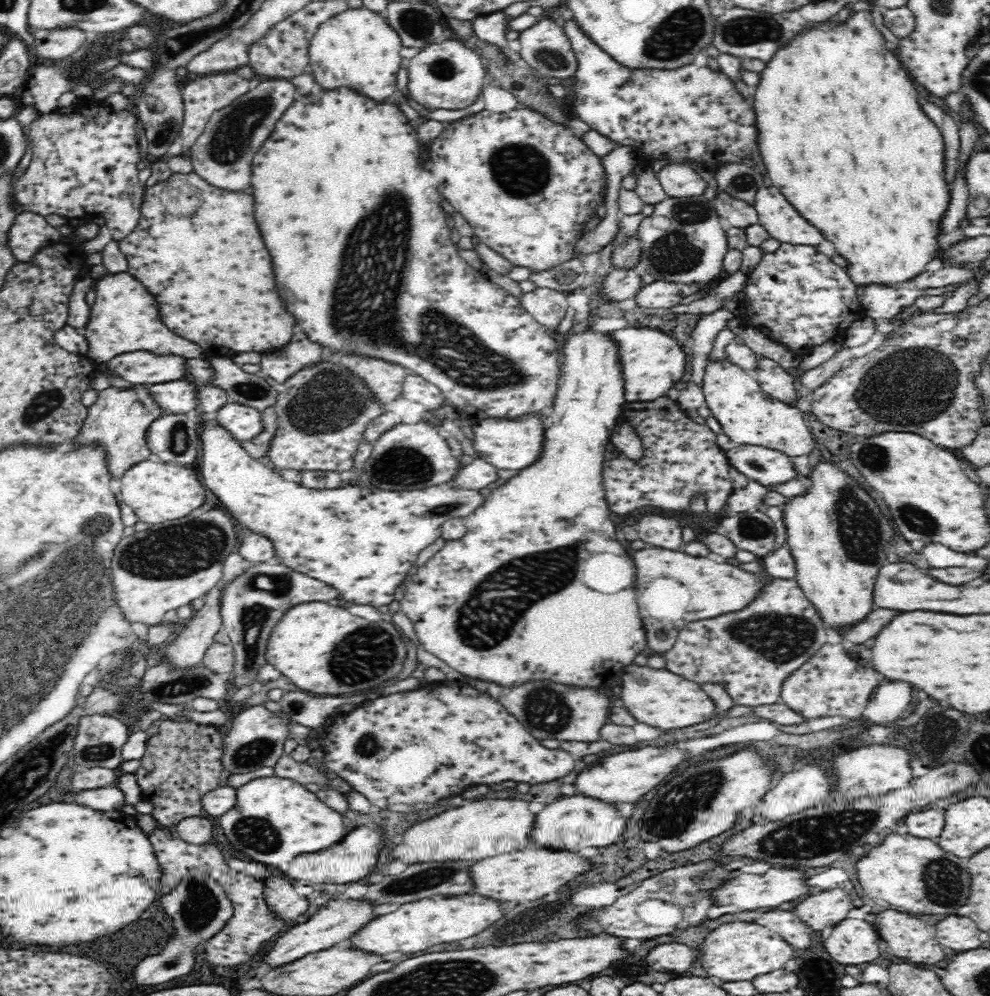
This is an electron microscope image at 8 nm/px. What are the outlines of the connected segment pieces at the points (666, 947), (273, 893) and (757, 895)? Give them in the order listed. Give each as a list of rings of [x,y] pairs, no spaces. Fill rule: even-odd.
[[[660,944],[648,952],[646,960],[658,972],[682,974],[694,962],[694,952],[686,944]]]
[[[270,875],[270,878],[266,877],[264,882],[265,888],[262,893],[270,913],[274,913],[274,917],[284,921],[287,927],[291,926],[300,914],[306,912],[308,900],[296,893],[294,886],[282,876],[276,878]]]
[[[772,868],[768,870],[766,874],[744,874],[734,878],[734,880],[728,880],[724,882],[720,888],[714,890],[712,898],[714,898],[714,904],[718,906],[738,906],[740,910],[758,910],[758,908],[776,908],[780,906],[782,900],[796,900],[800,896],[806,896],[808,892],[808,886],[804,884],[806,875],[804,875],[804,869],[800,870],[788,870],[788,868]]]

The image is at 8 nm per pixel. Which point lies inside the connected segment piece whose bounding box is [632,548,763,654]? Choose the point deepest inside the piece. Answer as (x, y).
(674, 589)

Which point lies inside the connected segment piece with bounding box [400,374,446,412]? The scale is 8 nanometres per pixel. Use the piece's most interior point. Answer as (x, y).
(415, 388)

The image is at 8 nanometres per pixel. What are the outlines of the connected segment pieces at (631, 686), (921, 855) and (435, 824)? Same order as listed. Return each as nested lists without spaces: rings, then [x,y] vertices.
[[[628,666],[622,676],[622,702],[638,722],[644,722],[654,728],[686,728],[708,720],[714,714],[714,701],[702,692],[698,683],[676,676],[668,669],[654,669],[648,666]]]
[[[888,834],[856,864],[864,892],[880,906],[908,914],[956,914],[970,892],[968,860],[942,850],[932,839]]]
[[[473,799],[460,808],[446,810],[412,826],[392,850],[397,862],[422,864],[442,861],[479,861],[496,855],[525,849],[530,843],[534,814],[528,809],[528,801]]]

